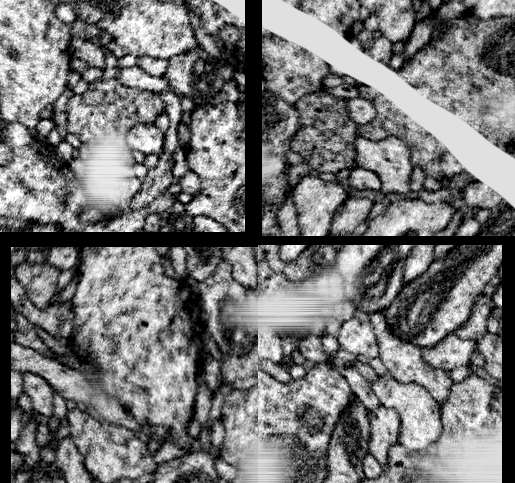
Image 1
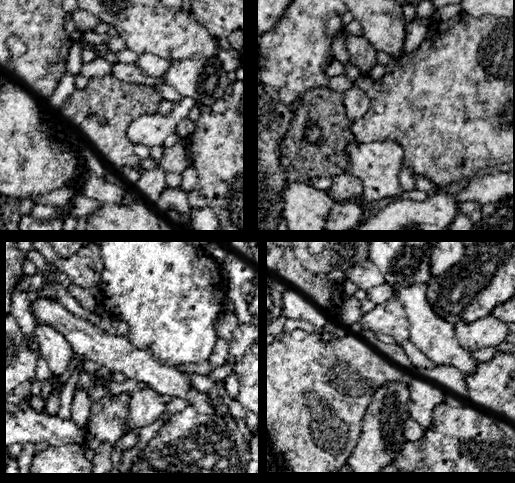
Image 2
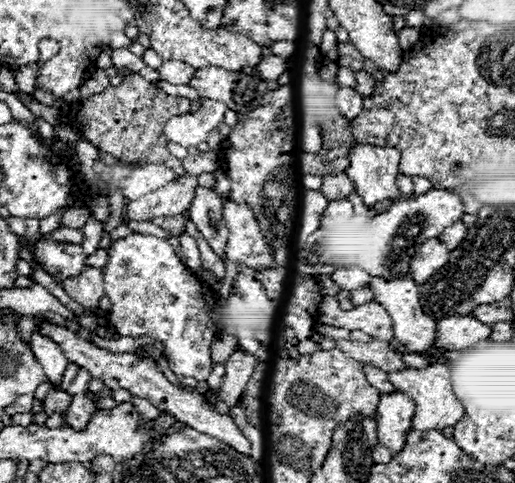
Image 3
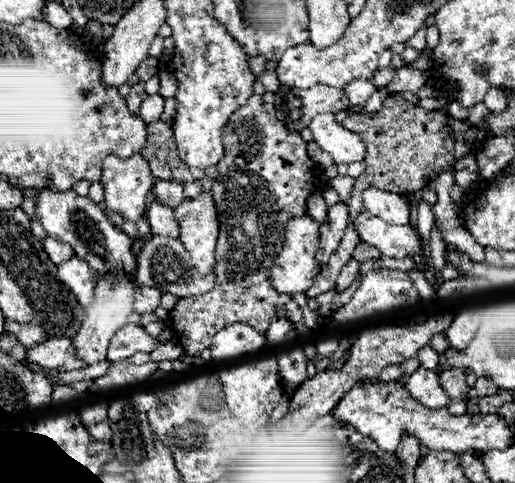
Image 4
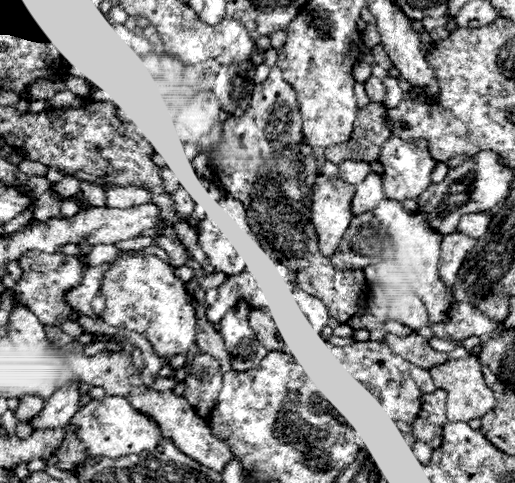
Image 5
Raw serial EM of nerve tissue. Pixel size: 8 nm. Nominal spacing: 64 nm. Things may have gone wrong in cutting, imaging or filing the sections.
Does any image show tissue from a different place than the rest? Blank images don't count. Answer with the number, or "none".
none

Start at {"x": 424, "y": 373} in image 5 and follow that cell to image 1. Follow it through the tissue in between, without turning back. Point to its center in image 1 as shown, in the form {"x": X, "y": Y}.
{"x": 361, "y": 387}

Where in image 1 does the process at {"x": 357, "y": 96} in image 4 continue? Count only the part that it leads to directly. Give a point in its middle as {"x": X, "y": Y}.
{"x": 153, "y": 67}

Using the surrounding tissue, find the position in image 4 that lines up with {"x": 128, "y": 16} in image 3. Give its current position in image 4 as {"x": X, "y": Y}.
{"x": 403, "y": 31}

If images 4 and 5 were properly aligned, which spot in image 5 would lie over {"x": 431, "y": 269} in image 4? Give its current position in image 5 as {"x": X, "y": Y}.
{"x": 80, "y": 245}

